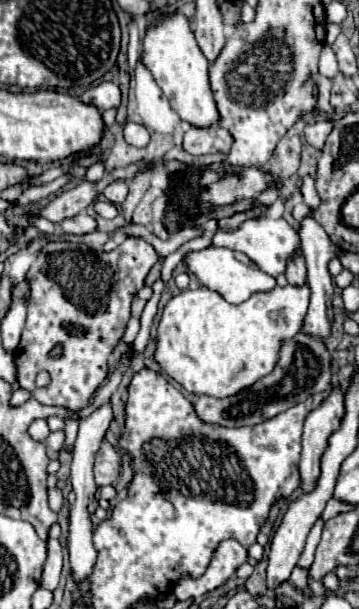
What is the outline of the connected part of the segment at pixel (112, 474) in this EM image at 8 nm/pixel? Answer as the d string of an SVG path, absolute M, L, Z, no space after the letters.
M103 441L101 451L95 457L95 483L97 483L97 487L111 485L119 477L119 469L121 469L121 453L117 453L117 449L109 445L109 441Z

